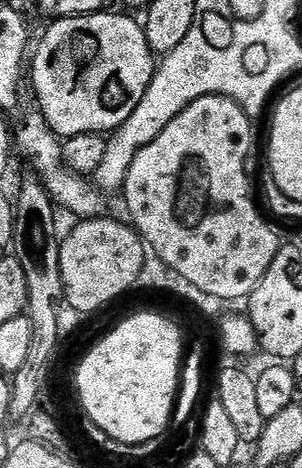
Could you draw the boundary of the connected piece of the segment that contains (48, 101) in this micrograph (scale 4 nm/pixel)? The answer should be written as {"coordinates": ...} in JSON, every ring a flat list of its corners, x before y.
{"coordinates":[[81,17,71,20,70,27,73,31,48,31,44,35,44,40,40,43,40,48,35,48,34,54,30,59,30,87,36,90,36,99,38,102,38,110,44,114,44,119,48,122,52,130,64,139,74,137,78,133,111,133,117,131,126,121,126,117,130,117,130,113,134,113,134,109,138,109,138,101,142,101,142,97,146,93,146,89,150,85,150,81,154,77,158,66,157,56,154,54,152,47,148,44,148,34,144,32,143,26,132,19,100,19,104,17]]}

